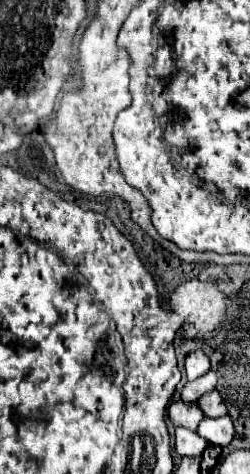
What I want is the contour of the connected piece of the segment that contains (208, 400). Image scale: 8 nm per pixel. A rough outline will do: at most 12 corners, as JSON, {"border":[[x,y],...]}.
{"border":[[217,391],[197,401],[205,417],[217,419],[227,415]]}

